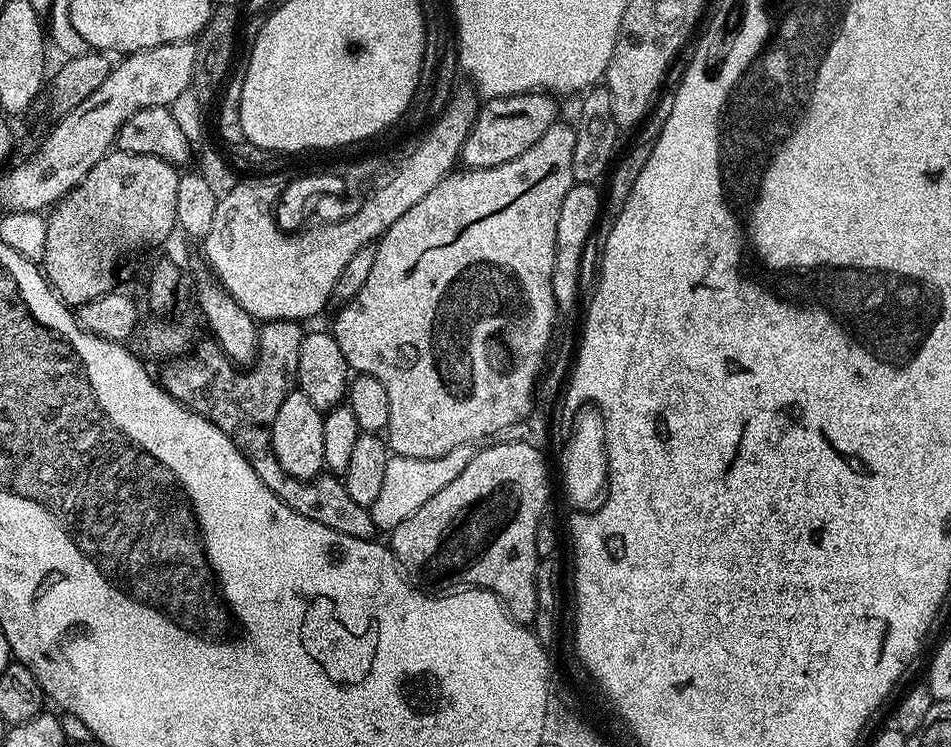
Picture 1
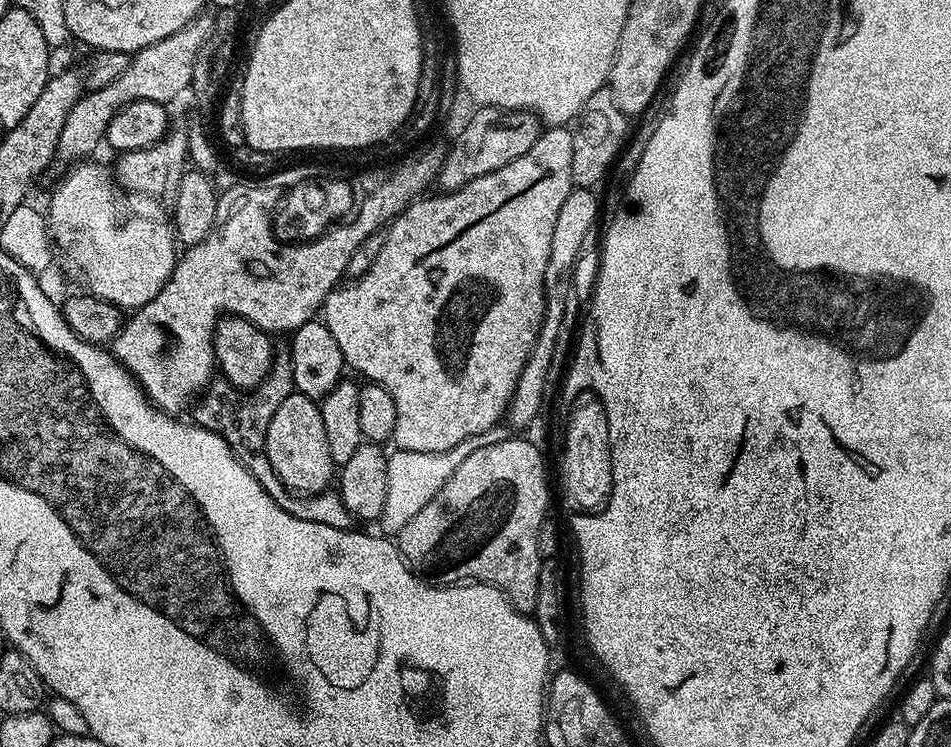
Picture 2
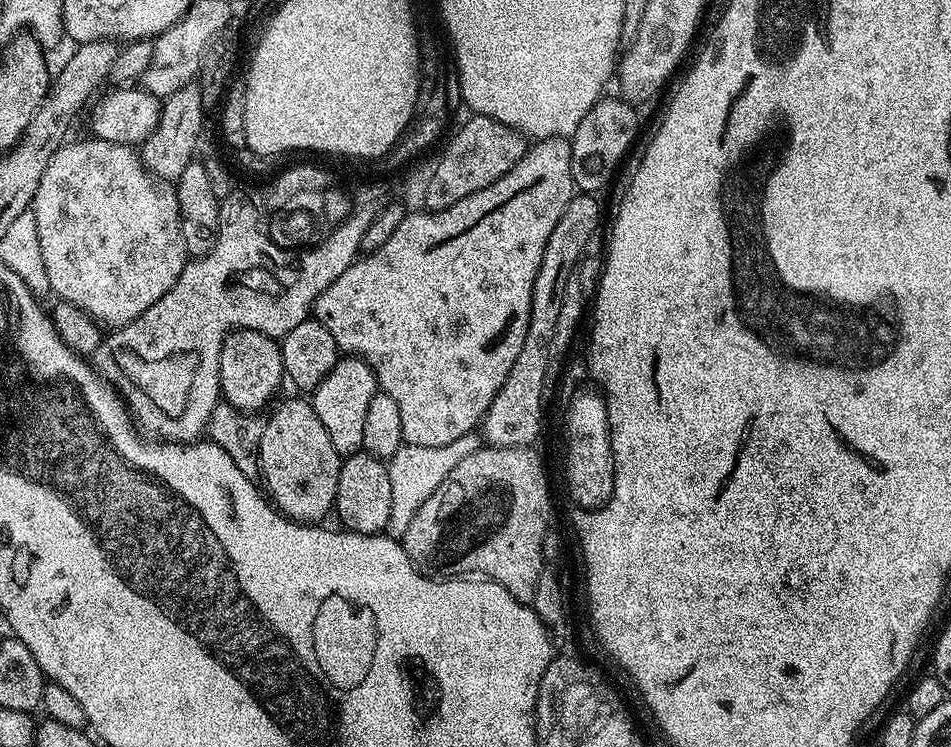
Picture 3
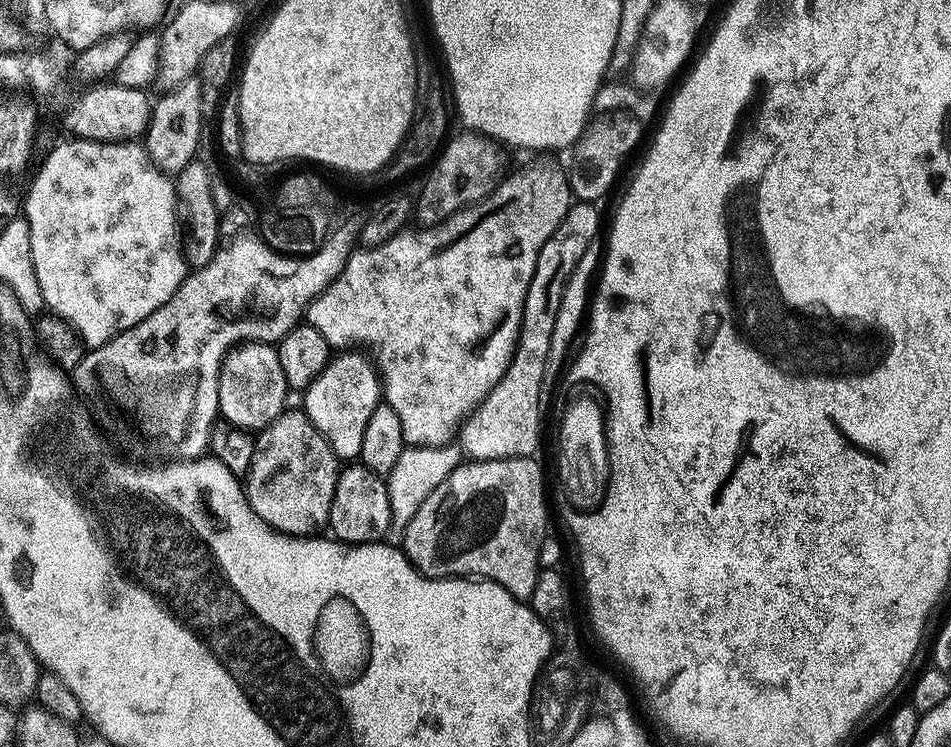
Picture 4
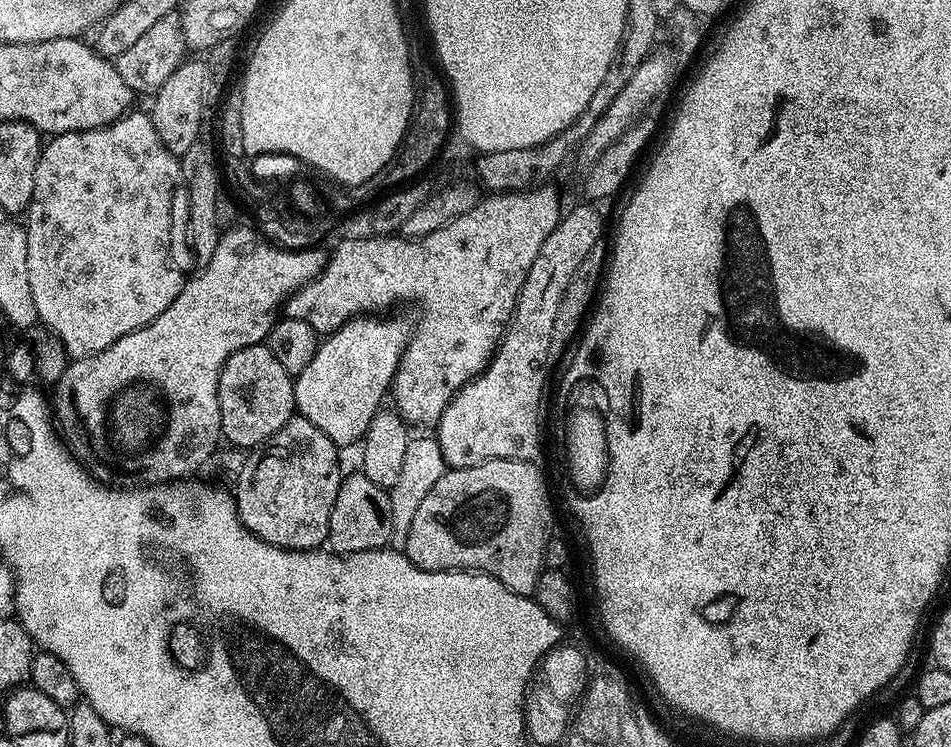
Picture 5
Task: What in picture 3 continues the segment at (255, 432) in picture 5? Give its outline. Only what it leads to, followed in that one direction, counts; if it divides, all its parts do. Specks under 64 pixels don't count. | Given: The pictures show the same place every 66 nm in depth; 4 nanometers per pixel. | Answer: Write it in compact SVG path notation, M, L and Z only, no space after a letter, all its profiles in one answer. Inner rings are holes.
M245 331L225 335L220 351L220 395L223 403L235 408L237 412L260 414L256 412L262 411L264 407L267 409L277 399L276 391L285 380L280 344L273 337Z

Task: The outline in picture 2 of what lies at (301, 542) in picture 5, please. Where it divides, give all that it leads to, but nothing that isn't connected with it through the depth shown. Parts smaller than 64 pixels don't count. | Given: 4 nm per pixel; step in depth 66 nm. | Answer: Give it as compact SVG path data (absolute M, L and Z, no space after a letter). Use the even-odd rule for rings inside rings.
M291 391L274 410L266 430L264 453L278 478L293 494L314 496L329 487L334 480L334 465L330 454L330 442L326 438L326 426L322 426L320 405L306 394Z

